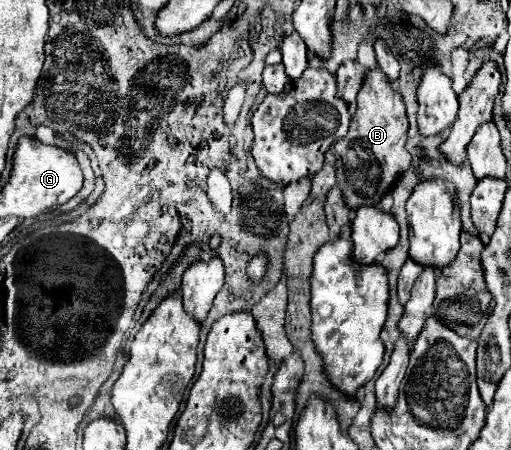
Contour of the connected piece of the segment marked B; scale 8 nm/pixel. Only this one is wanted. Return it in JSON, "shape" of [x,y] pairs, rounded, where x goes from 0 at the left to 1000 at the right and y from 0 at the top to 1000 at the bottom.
{"shape":[[[748,84],[732,93],[740,147],[736,156],[724,156],[708,182],[708,196],[701,204],[701,236],[685,271],[685,289],[677,298],[677,338],[665,347],[669,369],[677,378],[661,378],[661,413],[669,418],[677,453],[697,467],[705,458],[732,458],[744,449],[744,440],[767,418],[767,409],[779,400],[779,391],[798,378],[802,369],[802,342],[791,329],[795,316],[795,289],[798,289],[798,262],[795,262],[795,236],[783,213],[767,196],[763,182],[779,173],[783,142],[767,124],[763,107],[751,98]]]}

